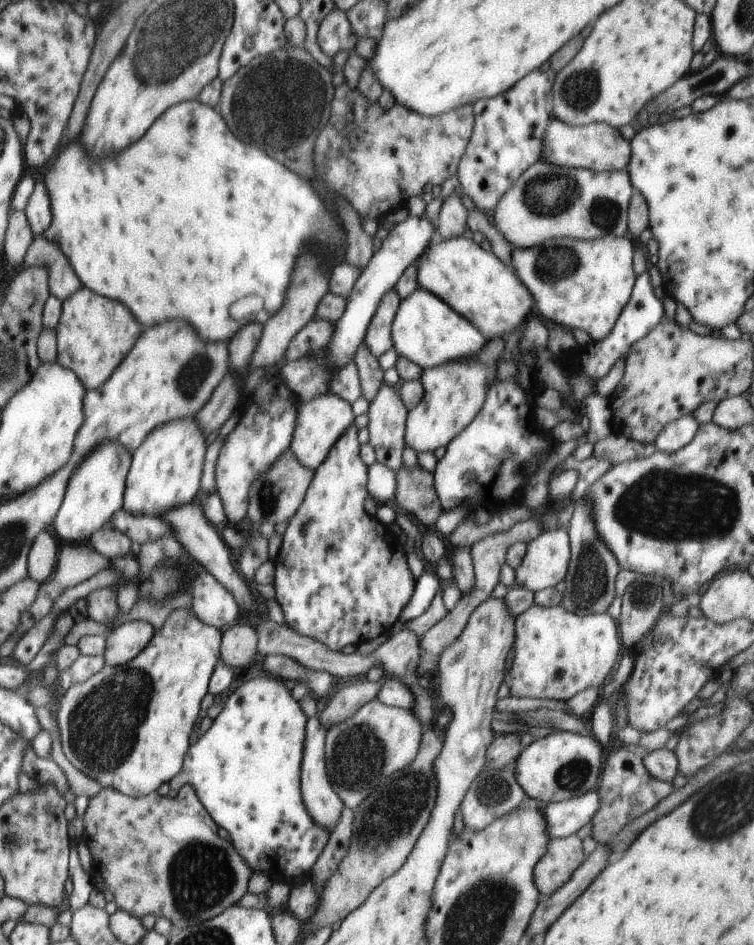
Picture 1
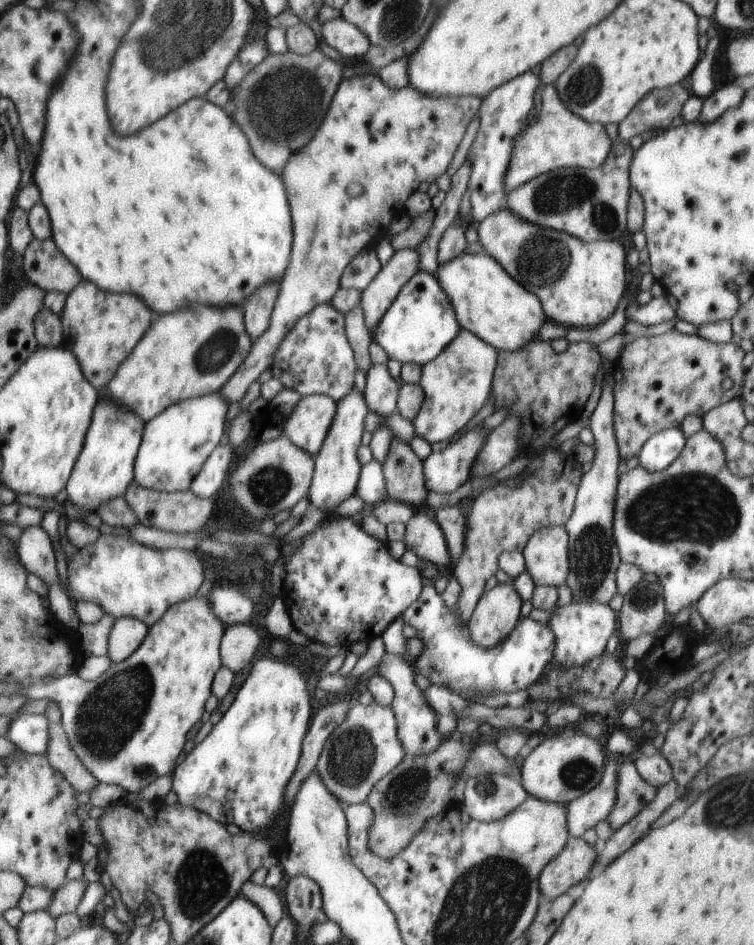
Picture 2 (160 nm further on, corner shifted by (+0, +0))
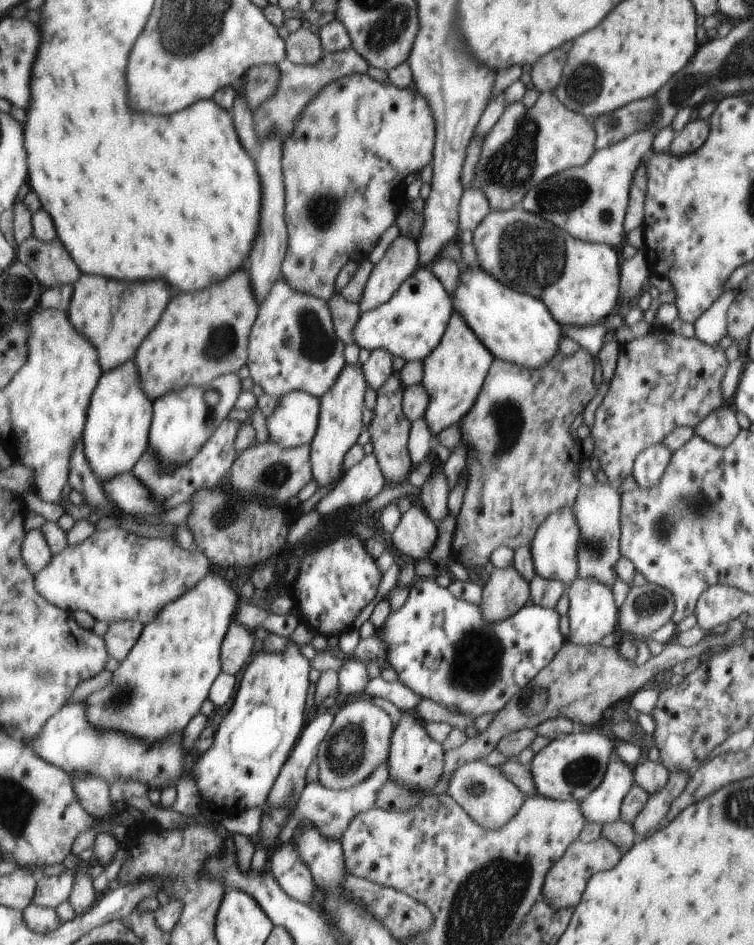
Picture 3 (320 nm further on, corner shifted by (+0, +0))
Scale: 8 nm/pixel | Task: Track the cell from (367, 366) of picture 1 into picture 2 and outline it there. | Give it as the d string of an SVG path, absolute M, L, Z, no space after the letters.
M361 306L350 309L343 317L345 335L354 351L357 368L361 368L365 373L372 364L369 357L370 345L373 343L370 331L367 329Z

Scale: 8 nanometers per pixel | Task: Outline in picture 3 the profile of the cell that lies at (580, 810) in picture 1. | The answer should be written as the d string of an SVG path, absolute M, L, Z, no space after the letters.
M613 757L602 782L580 804L587 821L610 824L621 820L621 804L635 784L634 766Z

